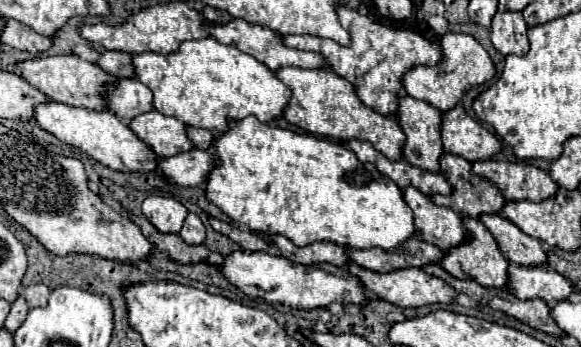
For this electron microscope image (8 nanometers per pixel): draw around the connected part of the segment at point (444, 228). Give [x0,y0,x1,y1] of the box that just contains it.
[404,187,470,251]

